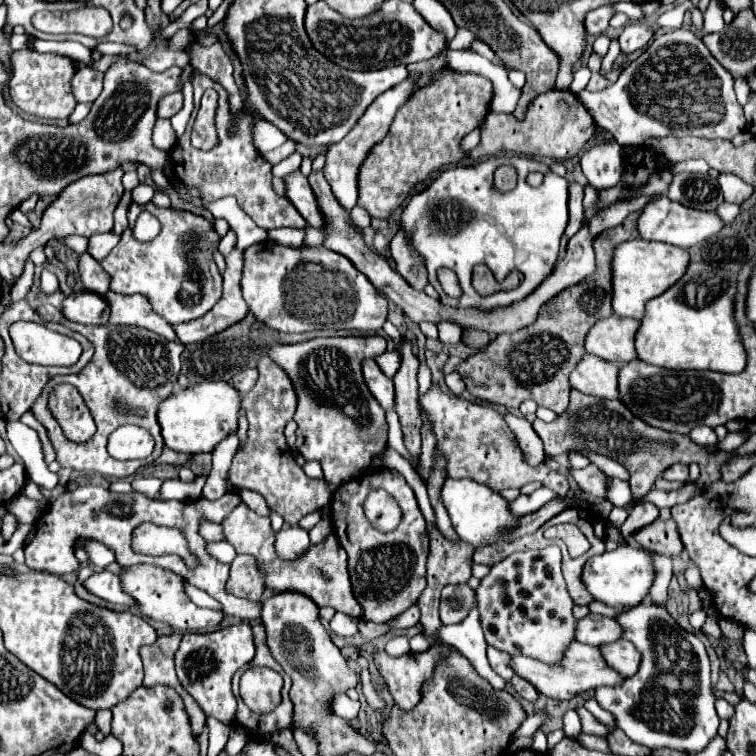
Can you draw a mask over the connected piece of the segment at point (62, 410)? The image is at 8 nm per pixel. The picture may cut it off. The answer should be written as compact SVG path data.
M58 384L52 390L50 408L56 422L64 426L64 434L68 440L84 442L96 432L96 424L80 392L72 384Z

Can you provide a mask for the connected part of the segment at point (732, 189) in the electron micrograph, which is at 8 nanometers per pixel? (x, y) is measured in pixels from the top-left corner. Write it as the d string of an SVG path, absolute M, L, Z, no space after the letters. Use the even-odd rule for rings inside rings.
M720 174L718 182L720 182L720 188L724 192L724 200L732 202L732 204L742 204L744 200L750 198L750 194L754 190L754 186L746 184L744 180L740 180L734 174Z

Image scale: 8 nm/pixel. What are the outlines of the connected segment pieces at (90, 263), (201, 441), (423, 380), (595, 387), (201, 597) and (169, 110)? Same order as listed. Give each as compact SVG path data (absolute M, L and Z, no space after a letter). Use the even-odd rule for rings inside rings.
M88 252L80 254L78 272L80 272L80 282L88 292L94 292L100 296L104 296L108 292L108 284L110 284L108 274L100 266L100 262L92 258L92 254L88 254Z
M204 382L168 396L168 400L164 400L158 408L158 424L168 448L176 452L200 454L212 452L222 438L238 428L238 412L240 396L228 382Z
M426 361L419 363L419 371L418 371L418 392L419 396L422 396L426 393L432 384L432 376L430 369L427 366Z
M584 354L580 364L570 374L570 386L590 396L618 398L618 370L618 364Z
M186 582L186 588L188 588L186 592L188 592L190 600L194 600L194 604L198 604L198 606L208 606L208 608L214 608L214 610L220 610L220 612L224 612L224 610L222 610L222 606L218 604L218 600L210 598L206 592L202 592L202 590L194 588L194 586L190 586L188 582Z
M172 92L172 94L160 98L158 116L162 116L162 118L172 118L180 108L182 108L182 94L180 94L180 92Z

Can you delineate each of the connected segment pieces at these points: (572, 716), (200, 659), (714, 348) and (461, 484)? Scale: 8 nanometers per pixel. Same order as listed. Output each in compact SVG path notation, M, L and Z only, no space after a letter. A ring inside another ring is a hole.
M568 710L564 714L564 734L566 738L578 738L582 732L582 724L580 724L580 716L576 710Z
M248 622L206 634L186 632L176 652L176 672L180 684L200 704L200 708L206 714L214 716L222 724L232 726L236 720L236 696L232 692L232 676L242 666L252 662L252 658L254 658L254 642Z
M690 264L686 274L666 292L648 300L644 316L640 320L640 332L636 332L636 354L640 360L670 368L670 370L716 370L726 374L742 372L746 366L746 350L738 336L738 326L732 318L732 300L736 292L736 276L726 270L712 268L710 264Z
M448 478L442 488L442 500L450 514L456 534L464 542L468 542L476 548L482 548L486 544L494 544L494 542L502 540L506 530L514 528L518 522L518 518L508 512L508 502L504 498L500 498L498 492L490 490L488 486L484 486L480 482L468 480L468 478L462 478L462 480Z

